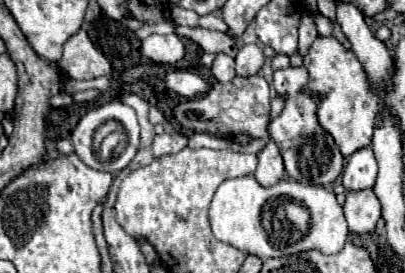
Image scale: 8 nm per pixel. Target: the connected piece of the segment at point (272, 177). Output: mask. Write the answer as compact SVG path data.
M273 140L265 146L265 150L261 150L257 154L257 158L259 158L259 164L257 164L255 180L259 180L259 184L263 184L267 188L267 186L273 186L285 178L283 160L281 160L279 148Z

